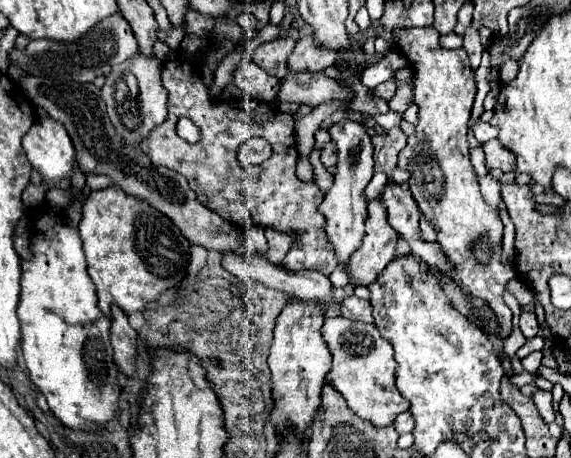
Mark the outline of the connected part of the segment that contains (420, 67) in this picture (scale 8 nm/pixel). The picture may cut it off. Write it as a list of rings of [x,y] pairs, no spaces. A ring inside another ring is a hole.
[[[409,28],[409,30],[393,30],[399,52],[409,60],[409,66],[415,72],[413,92],[415,104],[419,108],[419,122],[415,124],[415,132],[407,138],[407,146],[399,152],[397,166],[409,170],[409,190],[413,200],[417,202],[421,214],[429,218],[429,222],[437,228],[437,242],[445,250],[447,258],[455,264],[459,282],[477,298],[489,302],[491,310],[497,314],[497,322],[501,322],[501,340],[509,338],[513,332],[511,310],[503,302],[505,284],[515,276],[513,266],[501,264],[501,238],[503,224],[497,214],[497,208],[489,206],[481,192],[473,174],[473,166],[469,162],[469,118],[473,98],[477,94],[473,70],[469,66],[467,52],[447,50],[439,44],[439,34],[429,28]],[[489,236],[491,240],[491,264],[479,264],[471,254],[471,244]]]

